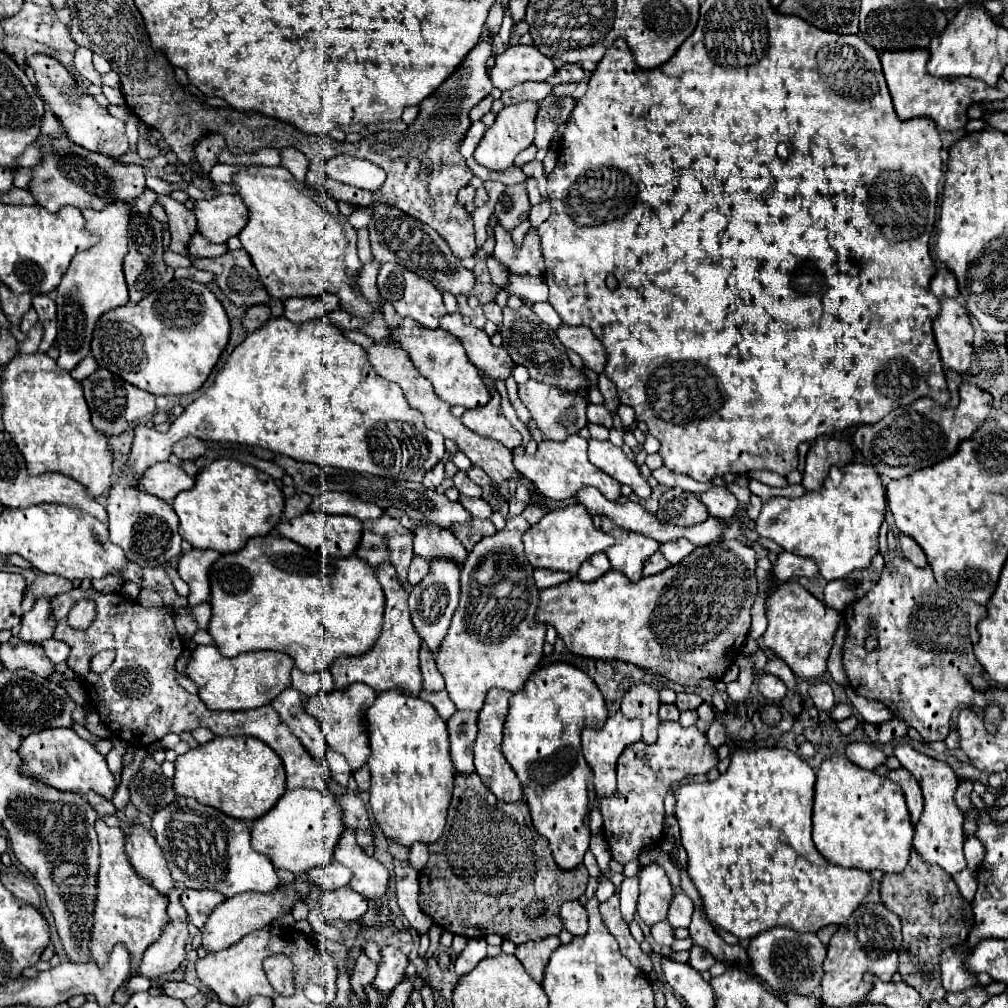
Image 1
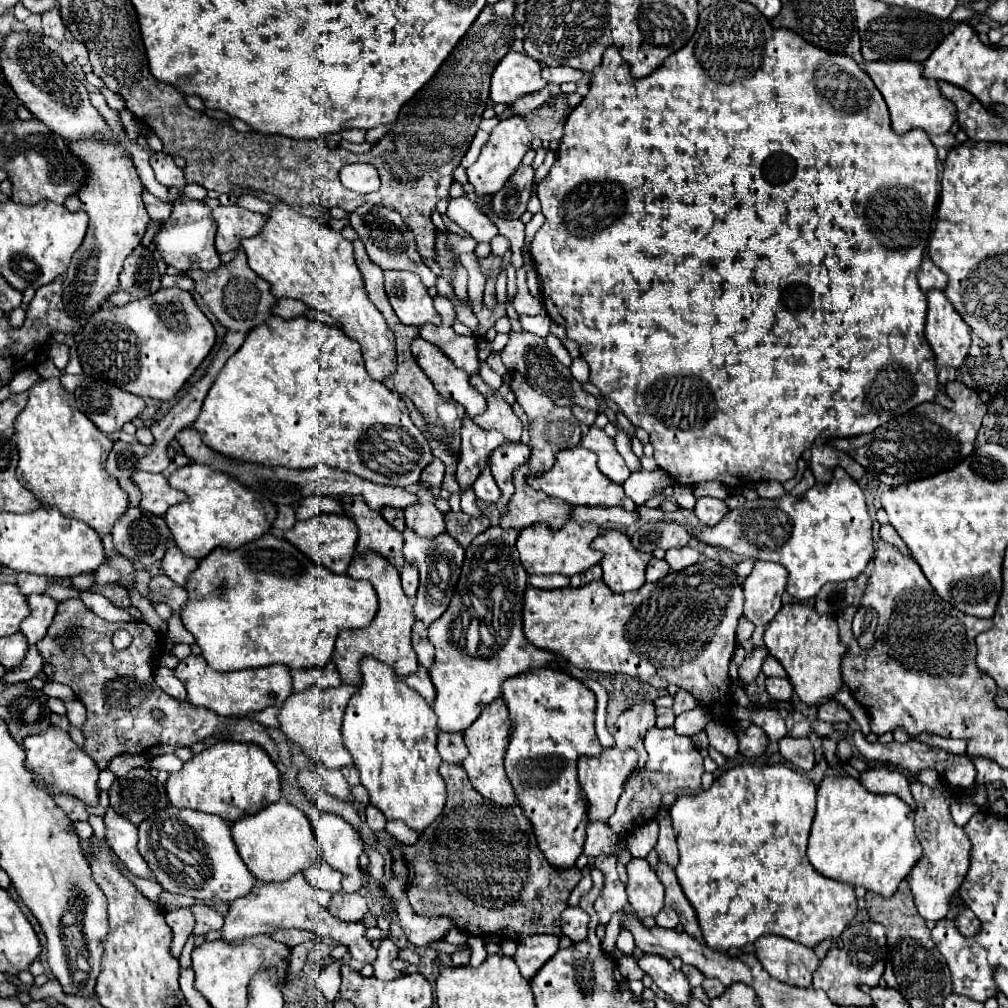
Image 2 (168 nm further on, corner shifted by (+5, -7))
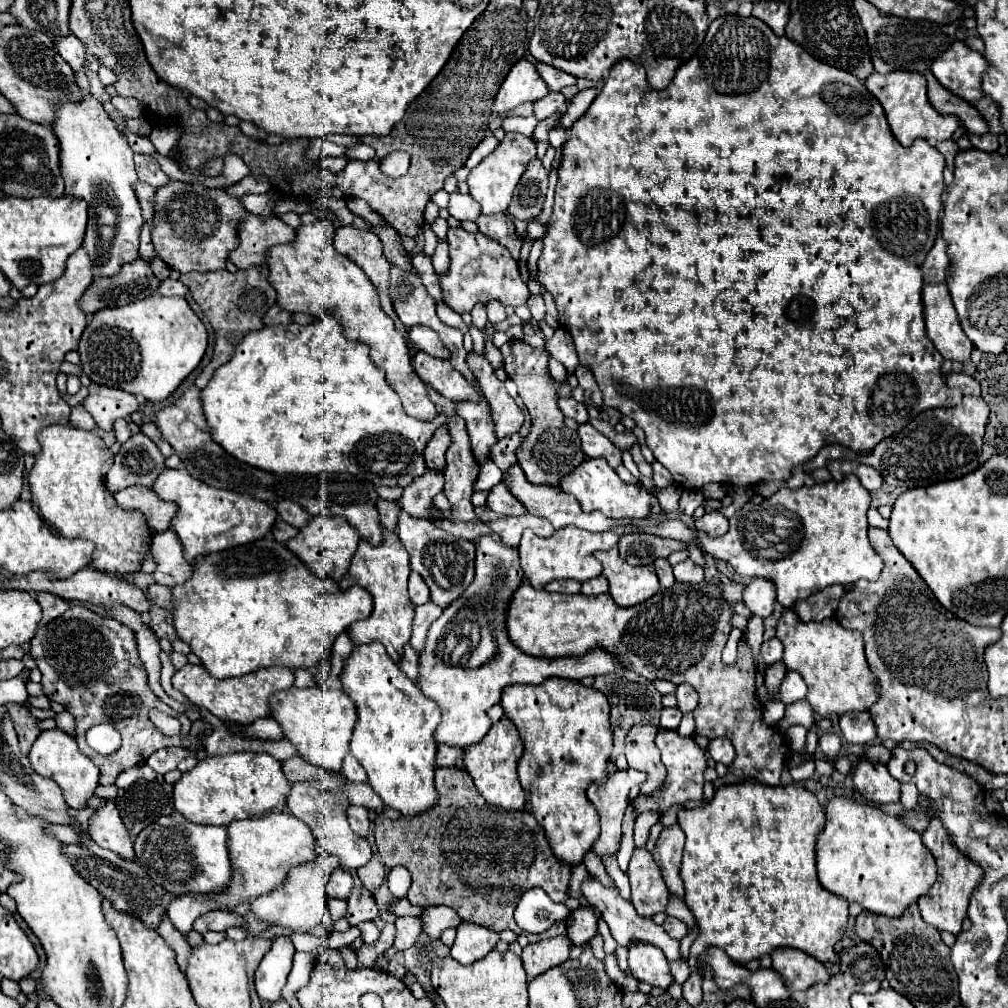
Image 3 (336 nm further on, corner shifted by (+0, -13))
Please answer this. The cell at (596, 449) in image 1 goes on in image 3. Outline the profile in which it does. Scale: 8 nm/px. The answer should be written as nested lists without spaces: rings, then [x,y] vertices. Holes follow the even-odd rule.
[[[590,423],[580,425],[578,435],[582,439],[582,449],[588,457],[604,457],[614,471],[622,465],[622,451],[606,435],[596,431]]]

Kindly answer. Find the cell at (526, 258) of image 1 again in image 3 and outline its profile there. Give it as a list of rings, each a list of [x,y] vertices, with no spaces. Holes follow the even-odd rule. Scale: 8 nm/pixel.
[[[462,193],[450,195],[448,213],[458,221],[476,221],[482,215],[480,205],[470,195],[462,195]]]

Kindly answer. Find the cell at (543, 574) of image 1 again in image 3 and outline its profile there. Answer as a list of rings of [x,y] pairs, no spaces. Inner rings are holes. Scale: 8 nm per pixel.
[[[556,579],[548,585],[544,585],[546,591],[556,591],[556,593],[580,593],[580,583],[572,579]]]

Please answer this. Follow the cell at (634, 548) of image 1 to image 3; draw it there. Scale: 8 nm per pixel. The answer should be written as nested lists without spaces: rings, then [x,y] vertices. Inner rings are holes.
[[[618,547],[610,551],[596,551],[596,557],[602,561],[602,573],[610,583],[610,595],[620,607],[638,605],[660,591],[660,583],[652,565],[628,565],[620,557]]]

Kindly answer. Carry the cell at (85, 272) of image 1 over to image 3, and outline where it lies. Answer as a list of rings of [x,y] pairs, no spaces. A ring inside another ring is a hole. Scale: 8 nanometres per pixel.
[[[90,95],[80,105],[60,105],[60,119],[56,119],[54,133],[56,137],[60,137],[60,169],[66,181],[64,195],[78,197],[88,203],[90,217],[88,217],[88,229],[86,229],[82,247],[88,251],[88,257],[92,259],[94,281],[102,277],[114,277],[122,269],[122,265],[138,259],[138,237],[140,237],[142,225],[146,223],[134,191],[134,183],[138,181],[134,159],[132,159],[134,153],[126,137],[116,129],[112,119],[104,111],[102,103]]]

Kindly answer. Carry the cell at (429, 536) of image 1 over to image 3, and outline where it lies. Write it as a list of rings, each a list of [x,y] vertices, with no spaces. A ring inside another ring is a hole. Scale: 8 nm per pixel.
[[[428,471],[424,477],[418,477],[408,489],[404,489],[404,495],[400,499],[402,509],[418,519],[428,519],[432,523],[442,519],[442,511],[434,505],[434,499],[444,485],[444,475],[440,471]]]

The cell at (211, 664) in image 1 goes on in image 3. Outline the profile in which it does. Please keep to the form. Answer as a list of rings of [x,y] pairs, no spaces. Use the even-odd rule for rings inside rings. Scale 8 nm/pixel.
[[[188,663],[174,673],[172,685],[180,693],[184,693],[190,699],[190,703],[208,709],[218,719],[248,725],[260,717],[270,715],[270,695],[276,691],[284,691],[284,689],[292,687],[294,685],[294,673],[286,667],[266,667],[266,669],[258,669],[254,673],[236,677],[236,679],[216,679],[204,669],[204,665],[190,665]]]

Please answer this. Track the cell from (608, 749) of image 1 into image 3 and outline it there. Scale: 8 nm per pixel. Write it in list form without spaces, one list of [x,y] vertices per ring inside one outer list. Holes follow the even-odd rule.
[[[616,769],[604,783],[592,783],[586,791],[588,799],[596,805],[600,815],[600,837],[594,843],[596,855],[616,853],[622,835],[622,817],[628,807],[630,789],[644,783],[644,773],[636,769]]]

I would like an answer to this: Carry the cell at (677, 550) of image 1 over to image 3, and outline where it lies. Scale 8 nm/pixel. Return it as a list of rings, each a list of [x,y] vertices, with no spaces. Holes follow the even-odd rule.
[[[686,559],[678,565],[674,565],[674,577],[676,577],[676,581],[682,581],[682,583],[702,583],[704,571],[702,571],[700,565]]]

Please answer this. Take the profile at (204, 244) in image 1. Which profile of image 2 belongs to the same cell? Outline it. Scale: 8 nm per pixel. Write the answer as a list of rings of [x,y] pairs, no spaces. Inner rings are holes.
[[[179,195],[173,203],[173,215],[161,225],[161,229],[155,235],[155,247],[161,253],[163,261],[167,265],[173,265],[179,271],[189,271],[189,269],[215,269],[221,265],[219,253],[215,251],[215,221],[211,215],[211,209],[205,205],[205,201],[189,199],[185,195]]]

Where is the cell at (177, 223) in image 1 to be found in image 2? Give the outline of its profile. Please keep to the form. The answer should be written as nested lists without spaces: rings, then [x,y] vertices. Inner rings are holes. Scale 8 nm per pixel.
[[[147,189],[143,191],[143,203],[145,203],[145,209],[147,209],[149,217],[155,219],[155,221],[159,221],[159,223],[167,221],[167,217],[171,215],[171,203],[159,201],[159,199],[157,199],[155,195],[151,195]]]

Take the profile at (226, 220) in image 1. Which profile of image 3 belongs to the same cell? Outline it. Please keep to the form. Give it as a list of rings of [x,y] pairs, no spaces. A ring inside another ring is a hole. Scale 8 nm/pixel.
[[[246,215],[244,221],[240,221],[238,229],[236,229],[236,235],[238,235],[238,247],[228,255],[228,261],[232,261],[238,269],[246,269],[248,265],[264,265],[264,259],[266,259],[266,249],[272,247],[272,245],[278,245],[278,243],[288,243],[292,241],[294,237],[294,229],[286,223],[282,223],[278,217],[264,217],[264,215]]]

